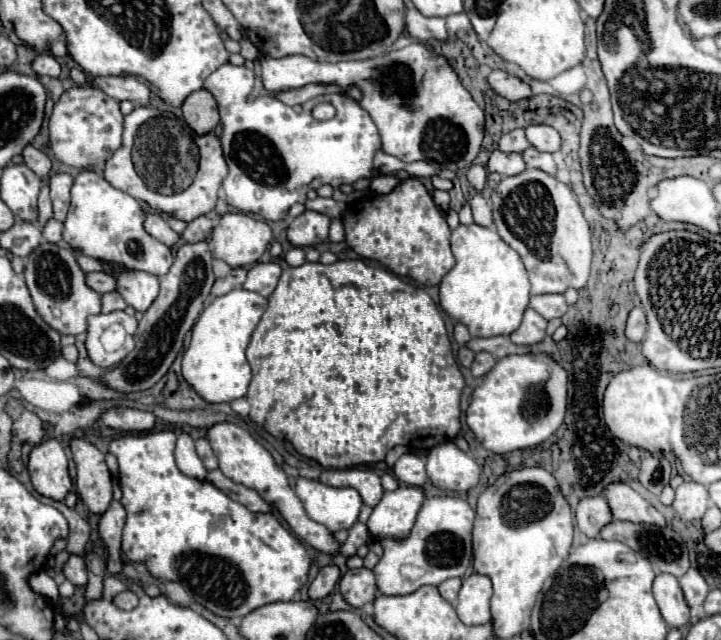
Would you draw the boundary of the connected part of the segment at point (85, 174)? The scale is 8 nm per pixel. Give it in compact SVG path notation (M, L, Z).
M81 170L75 176L75 184L71 188L71 208L65 220L63 240L71 248L79 248L91 258L117 262L133 270L163 276L173 264L173 254L165 244L145 232L143 216L143 206L133 196L113 188L103 176L95 174L93 170Z

